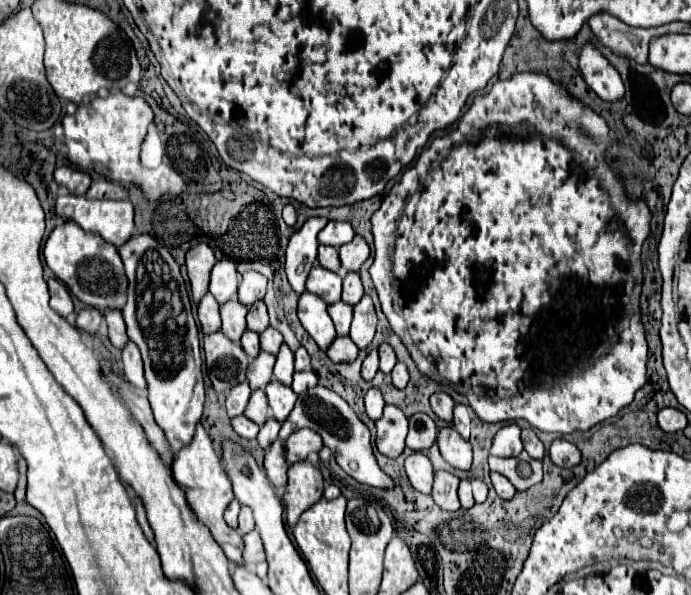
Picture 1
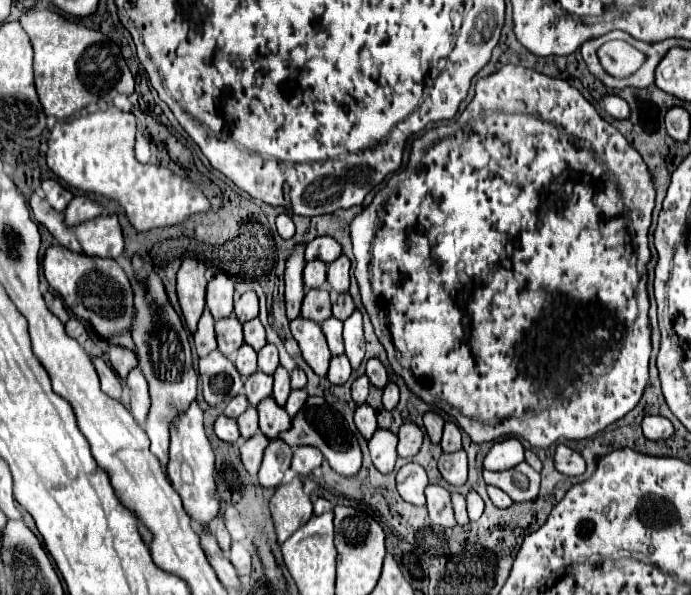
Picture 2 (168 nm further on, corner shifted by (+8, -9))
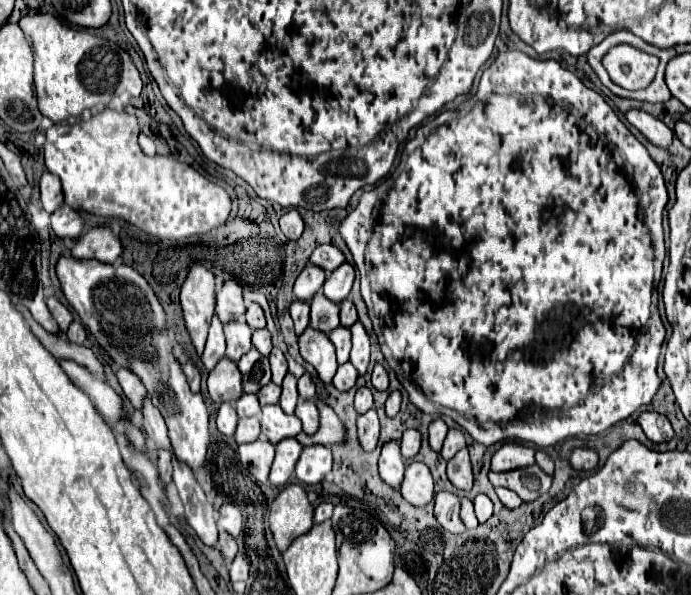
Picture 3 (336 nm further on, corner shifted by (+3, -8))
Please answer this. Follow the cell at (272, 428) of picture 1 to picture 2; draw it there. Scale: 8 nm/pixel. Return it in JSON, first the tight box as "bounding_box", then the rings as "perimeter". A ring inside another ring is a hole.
{"bounding_box":[240,433,270,477],"perimeter":[[[256,433],[254,437],[242,441],[242,445],[240,445],[242,463],[244,463],[246,471],[248,471],[252,477],[256,477],[256,473],[258,473],[258,469],[260,469],[262,453],[264,453],[264,449],[268,447],[268,443],[270,443],[270,439],[266,439],[266,435]]]}

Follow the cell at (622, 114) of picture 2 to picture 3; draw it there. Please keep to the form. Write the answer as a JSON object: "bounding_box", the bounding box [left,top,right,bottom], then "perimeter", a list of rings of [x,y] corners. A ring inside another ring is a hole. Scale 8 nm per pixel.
{"bounding_box":[625,110,675,148],"perimeter":[[[629,110],[625,114],[625,118],[653,144],[653,146],[659,146],[659,148],[669,148],[675,134],[671,132],[671,128],[661,122],[659,118],[647,114],[647,112],[641,112],[641,110]]]}

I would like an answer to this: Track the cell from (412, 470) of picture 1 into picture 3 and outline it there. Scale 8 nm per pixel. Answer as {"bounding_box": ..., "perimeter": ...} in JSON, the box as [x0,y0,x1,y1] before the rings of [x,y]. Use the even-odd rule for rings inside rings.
{"bounding_box":[399,462,433,506],"perimeter":[[[423,462],[409,464],[399,492],[413,506],[427,506],[433,500],[433,478],[429,468]]]}

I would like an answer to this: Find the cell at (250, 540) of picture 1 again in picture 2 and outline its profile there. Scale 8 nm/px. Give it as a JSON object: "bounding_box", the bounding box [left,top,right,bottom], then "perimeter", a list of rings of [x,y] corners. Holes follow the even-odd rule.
{"bounding_box":[230,543,252,575],"perimeter":[[[232,543],[230,561],[240,575],[250,575],[252,573],[252,555],[250,555],[250,551],[244,543]]]}

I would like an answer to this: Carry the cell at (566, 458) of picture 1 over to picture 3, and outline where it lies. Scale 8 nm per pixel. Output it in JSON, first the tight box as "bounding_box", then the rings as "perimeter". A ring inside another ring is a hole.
{"bounding_box":[569,448,599,470],"perimeter":[[[575,448],[569,460],[571,460],[571,466],[577,470],[593,470],[599,462],[597,452],[591,448]]]}

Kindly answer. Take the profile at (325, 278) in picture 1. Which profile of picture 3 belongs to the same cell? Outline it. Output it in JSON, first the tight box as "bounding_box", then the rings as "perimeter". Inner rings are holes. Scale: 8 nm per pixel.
{"bounding_box":[311,292,339,334],"perimeter":[[[317,292],[311,300],[311,328],[329,334],[339,326],[339,306],[329,302],[323,292]]]}

